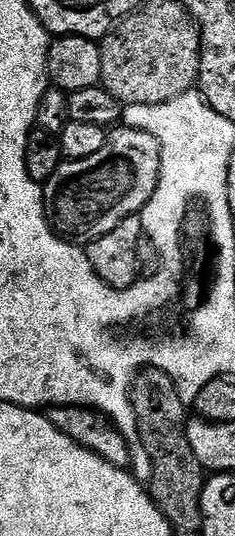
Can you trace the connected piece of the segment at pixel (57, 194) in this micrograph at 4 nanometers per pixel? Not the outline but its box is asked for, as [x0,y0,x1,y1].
[44,124,161,240]

